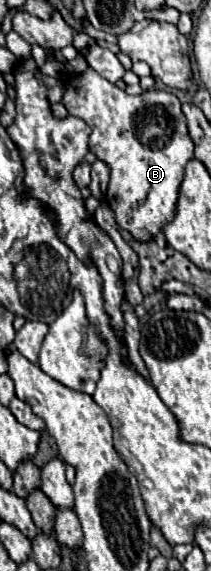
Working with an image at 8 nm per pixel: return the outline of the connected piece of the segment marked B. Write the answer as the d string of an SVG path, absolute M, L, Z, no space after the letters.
M91 67L83 73L69 75L63 85L65 87L61 103L65 105L69 115L83 119L91 127L89 151L109 167L109 187L105 193L105 201L115 213L117 227L129 231L137 241L151 241L159 231L163 231L169 221L173 221L185 165L193 159L193 141L187 133L187 123L181 113L179 99L173 93L157 89L143 93L139 85L127 85L127 95L123 89L103 79Z

